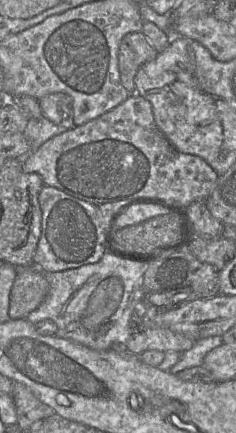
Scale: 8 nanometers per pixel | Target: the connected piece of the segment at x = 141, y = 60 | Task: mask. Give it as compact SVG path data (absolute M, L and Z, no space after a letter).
M142 32L125 35L118 51L118 65L121 83L130 93L136 93L135 75L144 64L152 61L158 52Z

